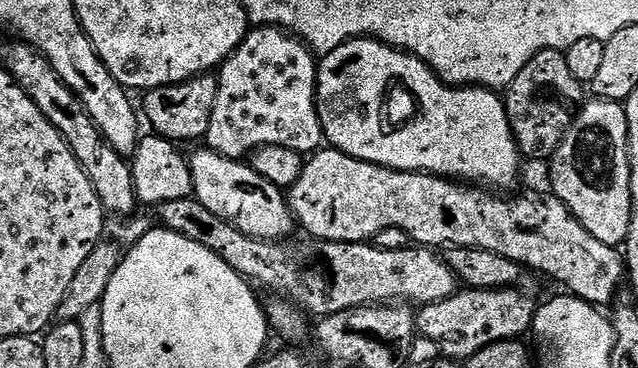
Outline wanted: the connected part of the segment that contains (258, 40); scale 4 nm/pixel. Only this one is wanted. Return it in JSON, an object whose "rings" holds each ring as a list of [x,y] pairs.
{"rings":[[[278,26],[248,29],[243,43],[219,67],[217,77],[217,104],[213,104],[213,120],[209,120],[206,149],[243,160],[262,146],[284,146],[310,156],[324,145],[315,103],[317,58],[303,39]]]}

